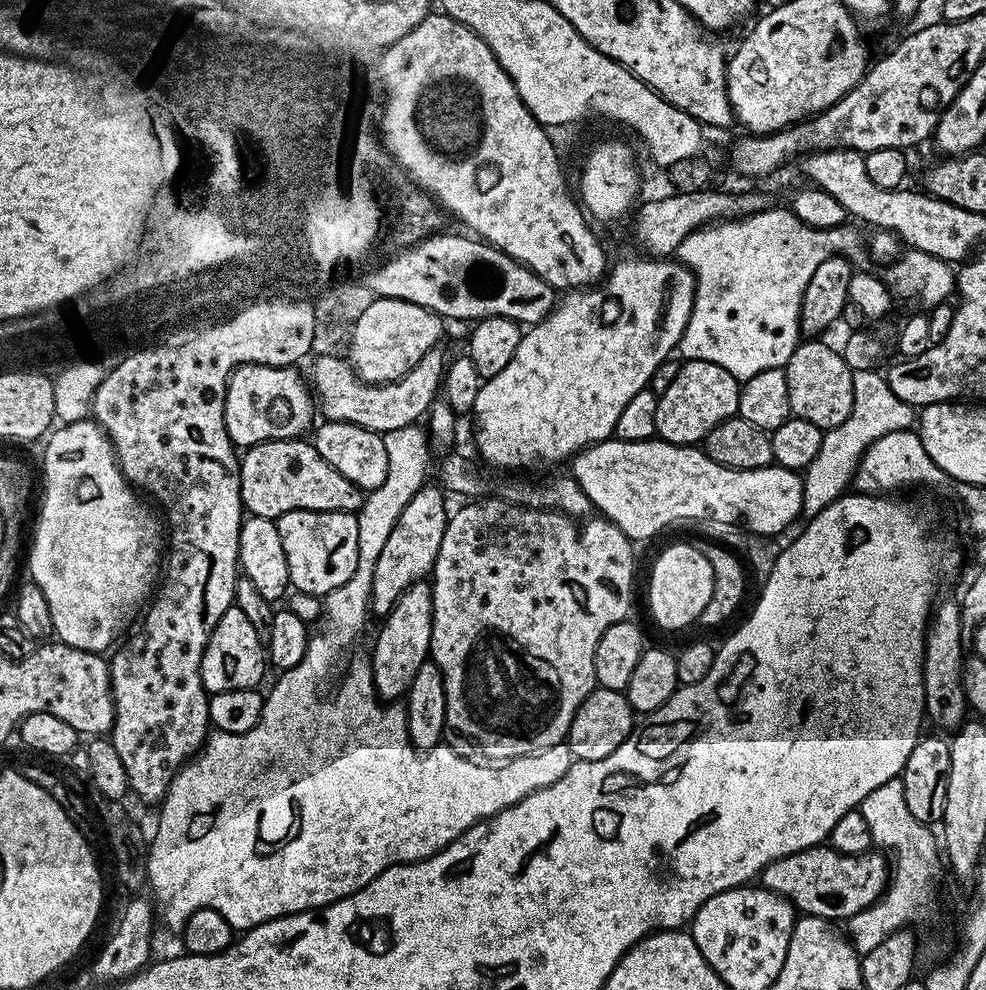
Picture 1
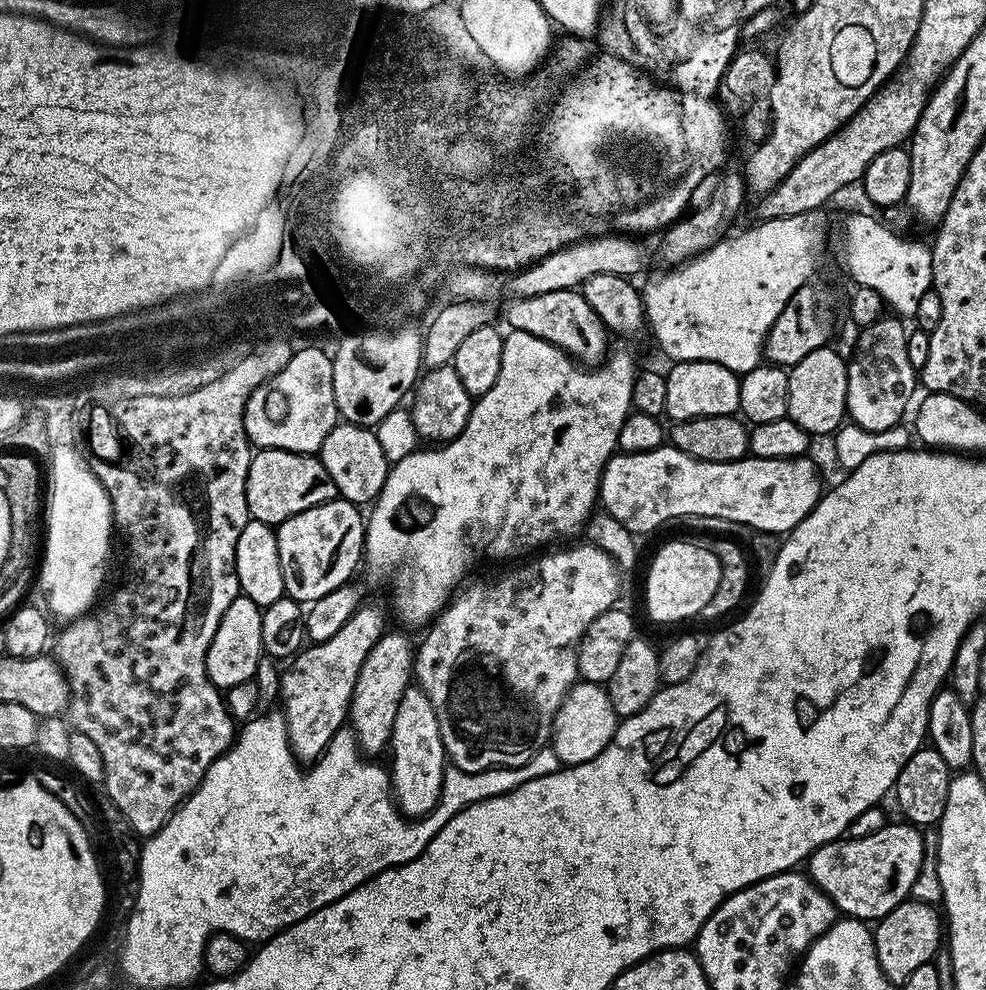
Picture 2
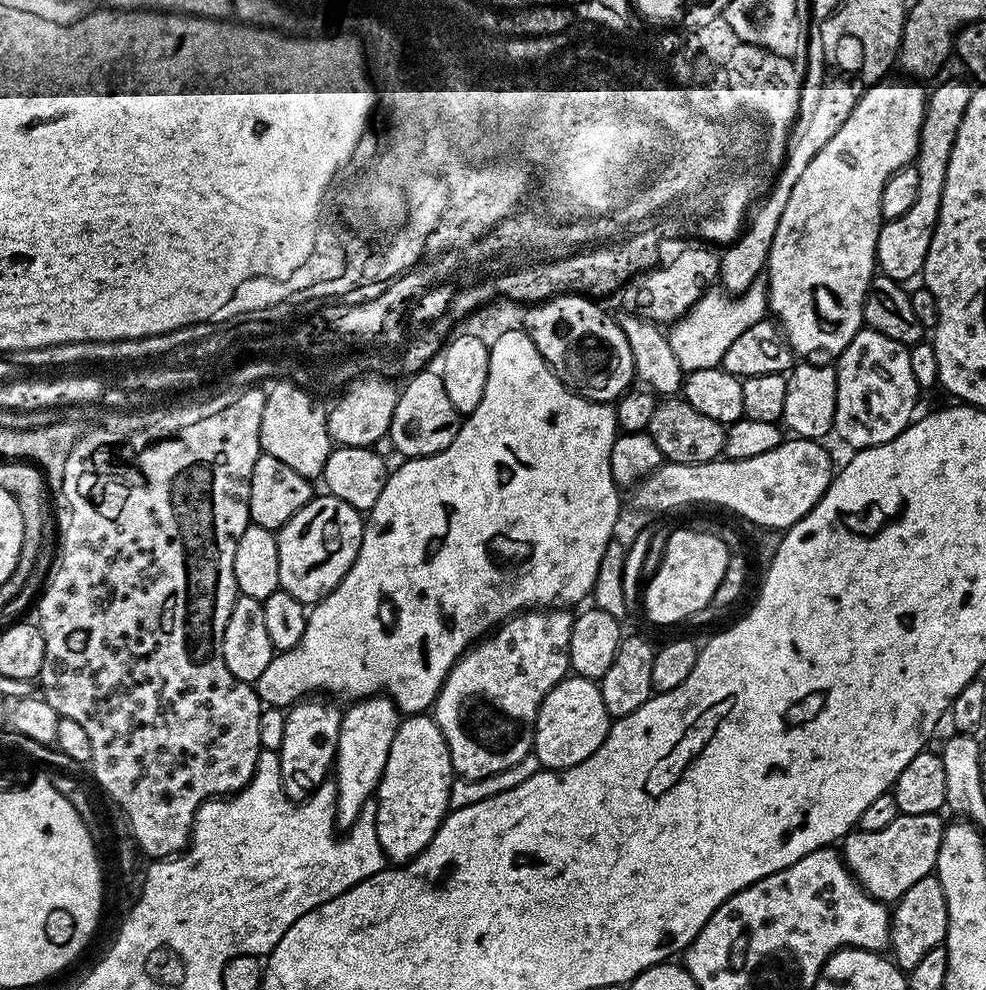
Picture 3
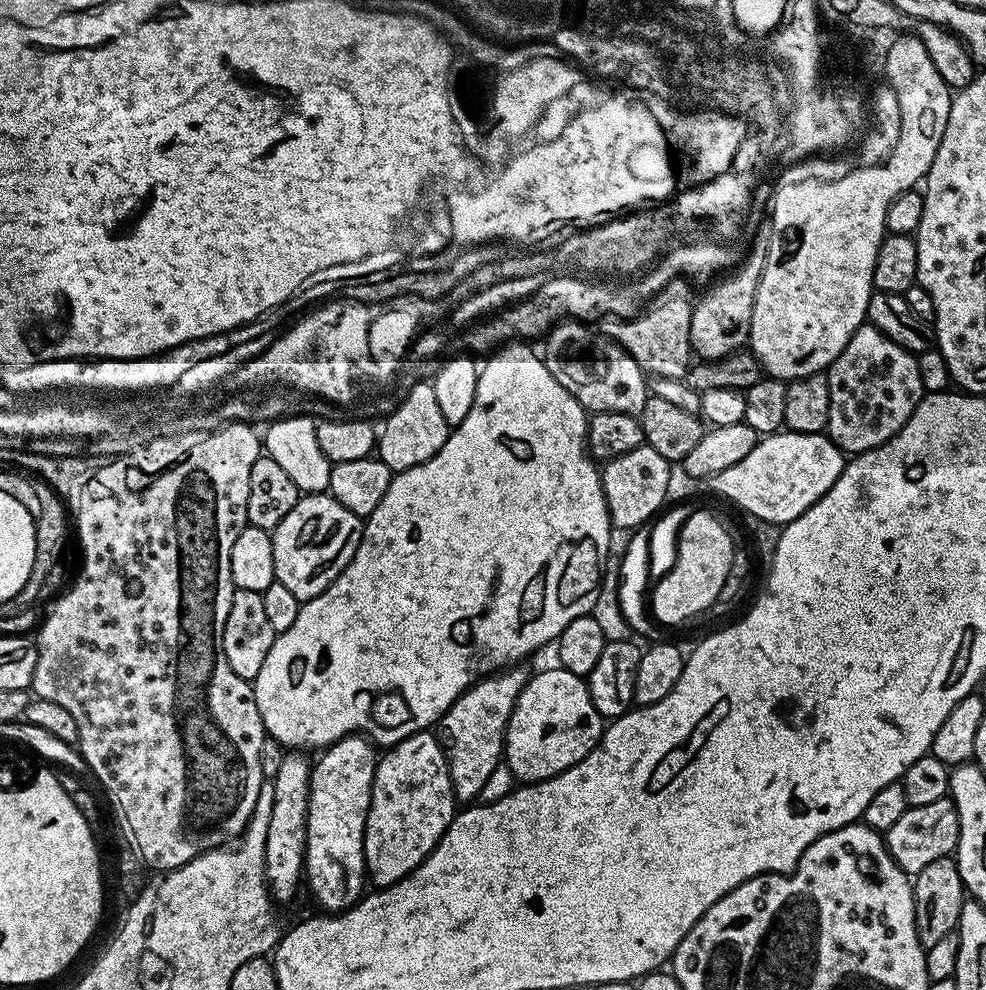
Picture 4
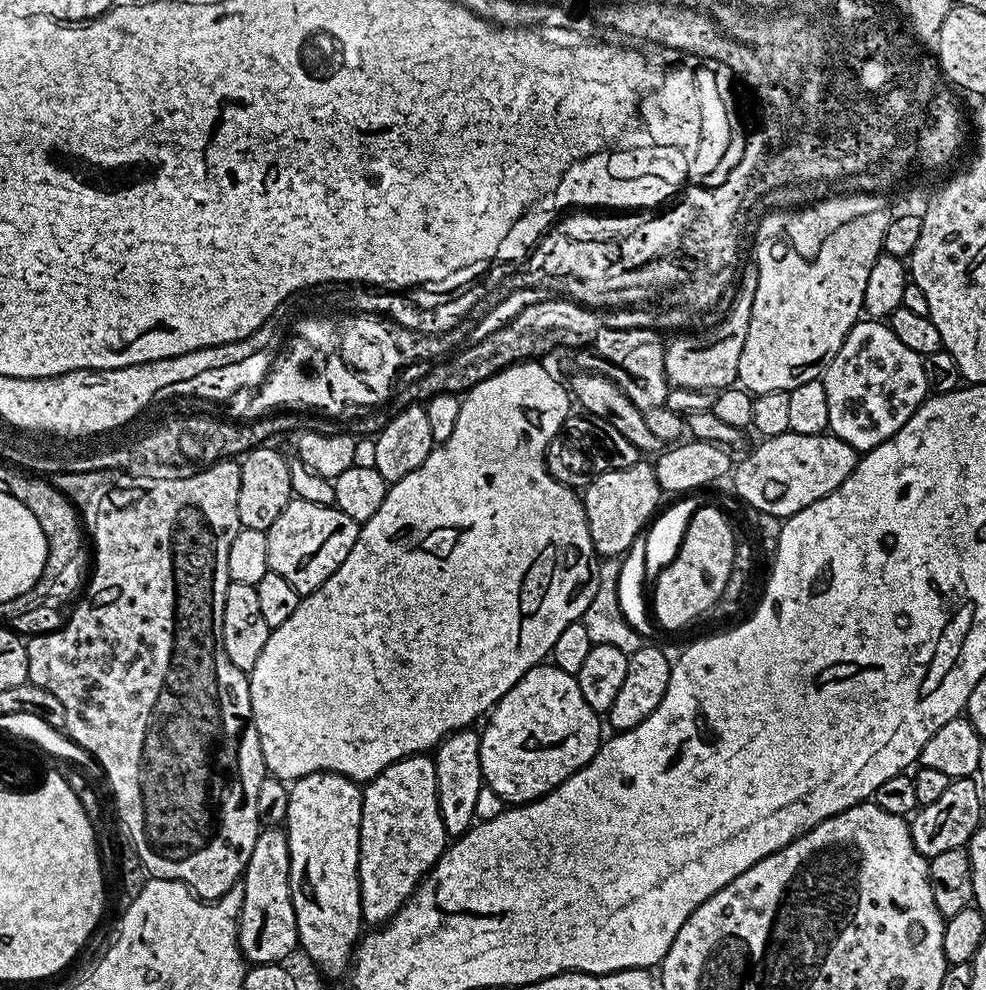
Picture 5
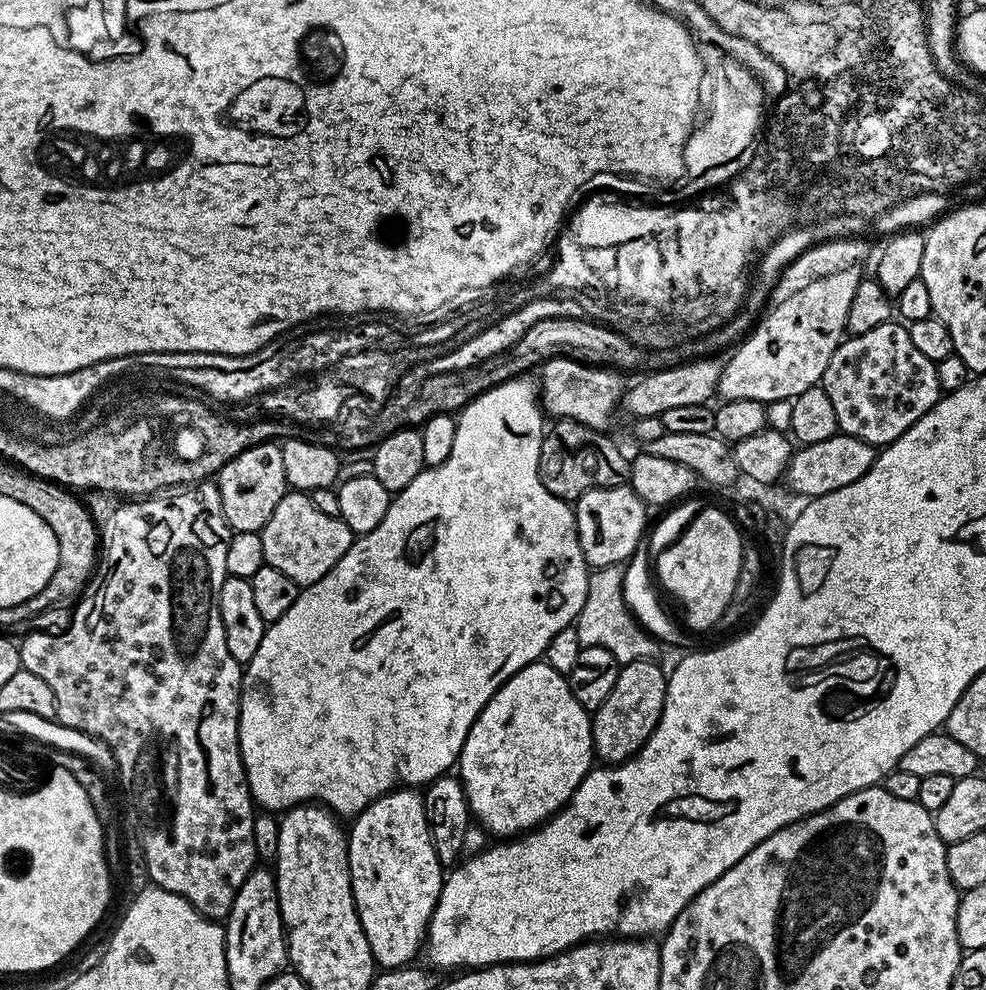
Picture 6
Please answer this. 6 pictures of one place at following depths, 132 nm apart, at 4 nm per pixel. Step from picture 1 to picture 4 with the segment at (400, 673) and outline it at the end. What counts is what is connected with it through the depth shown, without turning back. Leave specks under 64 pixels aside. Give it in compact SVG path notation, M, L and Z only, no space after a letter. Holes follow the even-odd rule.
M353 734L329 744L319 756L320 761L315 761L310 784L304 872L306 888L324 907L321 909L335 914L351 908L365 891L364 827L372 801L378 748L367 736Z

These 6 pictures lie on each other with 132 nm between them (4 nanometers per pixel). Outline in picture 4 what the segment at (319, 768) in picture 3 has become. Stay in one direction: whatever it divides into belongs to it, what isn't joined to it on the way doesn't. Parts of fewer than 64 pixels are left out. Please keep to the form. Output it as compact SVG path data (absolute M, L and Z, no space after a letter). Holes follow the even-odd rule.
M292 750L282 758L282 766L270 783L272 805L270 826L266 826L264 843L264 877L268 879L268 893L273 901L292 900L302 888L304 852L308 848L308 807L310 806L310 784L313 765L303 751Z

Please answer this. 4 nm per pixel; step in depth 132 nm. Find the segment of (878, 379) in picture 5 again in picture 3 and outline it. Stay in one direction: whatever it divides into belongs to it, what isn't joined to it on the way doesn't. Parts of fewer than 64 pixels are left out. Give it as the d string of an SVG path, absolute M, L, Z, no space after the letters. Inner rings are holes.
M864 326L854 334L837 360L840 361L834 364L838 386L834 432L857 450L898 438L917 415L916 399L922 396L918 382L914 382L914 370L910 370L909 349L894 342L894 338L886 338L886 334Z

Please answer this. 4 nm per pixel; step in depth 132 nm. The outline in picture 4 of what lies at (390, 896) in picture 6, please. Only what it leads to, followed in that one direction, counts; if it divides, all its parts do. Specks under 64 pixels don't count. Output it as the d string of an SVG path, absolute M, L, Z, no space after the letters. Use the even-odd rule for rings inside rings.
M425 730L423 732L416 732L413 736L407 736L402 742L391 745L387 749L388 752L379 757L376 761L376 773L374 774L374 786L372 787L372 801L370 802L370 810L366 818L366 826L364 827L364 867L366 869L366 876L369 881L372 880L377 889L389 888L392 884L398 883L402 878L411 876L412 871L422 863L425 858L430 855L448 825L451 824L454 813L458 808L458 801L455 794L452 792L452 779L450 778L450 770L448 769L448 757L446 749L439 739L432 737L431 731Z

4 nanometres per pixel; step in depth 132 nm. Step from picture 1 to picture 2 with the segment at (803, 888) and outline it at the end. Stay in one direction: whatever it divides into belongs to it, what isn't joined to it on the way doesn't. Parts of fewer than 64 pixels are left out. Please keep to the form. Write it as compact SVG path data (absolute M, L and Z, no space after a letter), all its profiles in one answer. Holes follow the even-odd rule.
M885 822L882 830L866 834L866 838L831 840L808 857L806 874L836 905L837 913L854 920L875 922L911 897L914 878L918 878L926 859L924 836L917 825L899 823Z

